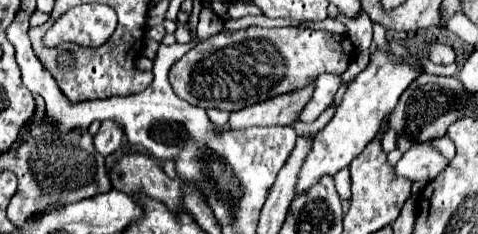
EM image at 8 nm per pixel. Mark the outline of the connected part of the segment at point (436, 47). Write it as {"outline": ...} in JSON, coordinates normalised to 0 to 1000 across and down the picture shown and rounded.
{"outline":[[[906,171],[897,188],[897,256],[910,265],[910,274],[931,274],[935,282],[935,274],[944,274],[952,256],[952,222],[948,222],[944,197]]]}

